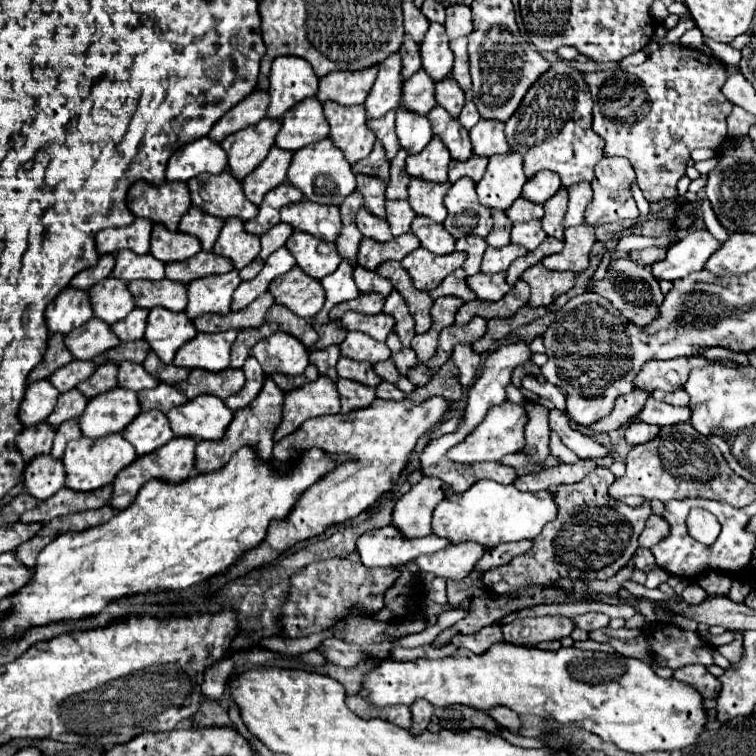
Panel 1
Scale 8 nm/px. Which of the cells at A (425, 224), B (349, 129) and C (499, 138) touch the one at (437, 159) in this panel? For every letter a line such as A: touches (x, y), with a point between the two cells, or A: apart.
A: apart
B: apart
C: apart

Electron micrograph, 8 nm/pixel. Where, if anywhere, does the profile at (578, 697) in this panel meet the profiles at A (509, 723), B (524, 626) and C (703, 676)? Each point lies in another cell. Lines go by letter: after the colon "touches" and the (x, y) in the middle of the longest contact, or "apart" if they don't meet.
A: touches (505, 706)
B: touches (519, 643)
C: touches (690, 686)

